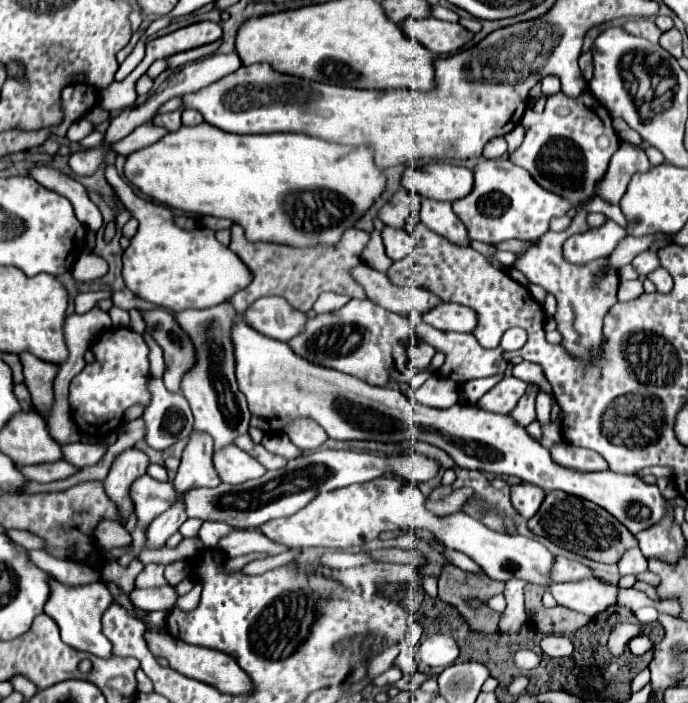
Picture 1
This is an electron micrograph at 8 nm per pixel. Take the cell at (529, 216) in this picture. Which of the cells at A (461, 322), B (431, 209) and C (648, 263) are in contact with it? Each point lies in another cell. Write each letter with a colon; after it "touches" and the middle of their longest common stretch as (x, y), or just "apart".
A: apart
B: touches (460, 220)
C: apart

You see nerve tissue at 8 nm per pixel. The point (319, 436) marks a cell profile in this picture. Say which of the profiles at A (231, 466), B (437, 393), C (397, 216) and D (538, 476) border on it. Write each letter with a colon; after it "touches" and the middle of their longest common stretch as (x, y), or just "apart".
A: apart
B: apart
C: apart
D: touches (310, 419)

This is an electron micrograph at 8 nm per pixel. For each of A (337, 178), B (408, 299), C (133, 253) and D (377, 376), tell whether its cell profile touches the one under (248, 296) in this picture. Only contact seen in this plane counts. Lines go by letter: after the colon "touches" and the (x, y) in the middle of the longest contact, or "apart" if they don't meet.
A: touches (288, 244)
B: touches (356, 280)
C: touches (245, 266)
D: touches (357, 297)

